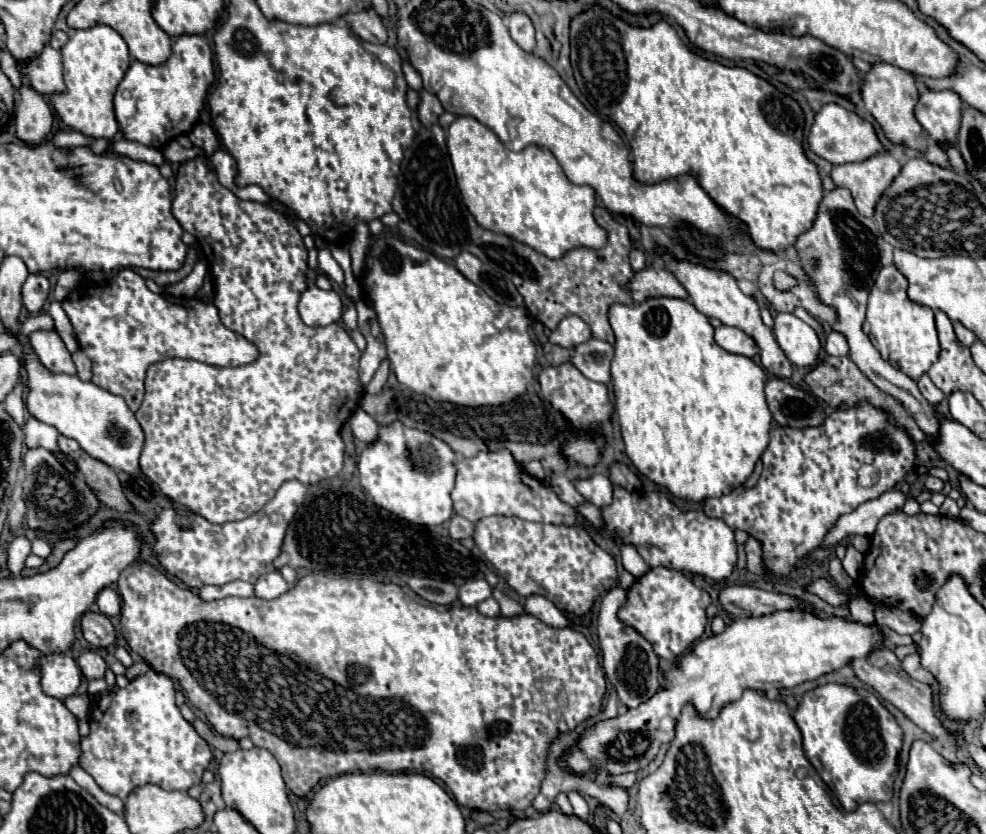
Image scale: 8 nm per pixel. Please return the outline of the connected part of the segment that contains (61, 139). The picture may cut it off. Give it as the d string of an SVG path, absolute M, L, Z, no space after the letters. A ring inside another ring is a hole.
M60 130L60 132L56 132L56 134L52 136L52 142L54 142L56 146L60 146L60 148L66 148L66 150L72 150L72 148L76 148L76 146L92 144L90 138L82 136L82 134L76 132L76 130Z

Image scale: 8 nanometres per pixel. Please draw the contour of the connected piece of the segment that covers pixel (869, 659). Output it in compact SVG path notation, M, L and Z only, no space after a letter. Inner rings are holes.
M876 648L876 650L870 652L866 658L854 658L854 660L850 660L848 666L852 668L852 672L856 674L858 680L862 680L864 684L872 686L886 702L894 704L894 706L896 706L902 714L906 714L916 726L920 726L920 728L926 730L930 736L934 736L934 740L944 748L944 750L940 750L944 758L950 760L950 758L956 756L956 754L954 754L956 748L954 748L954 738L952 738L952 734L948 734L948 732L940 726L938 716L934 714L934 708L932 708L932 690L930 690L930 686L908 678L908 676L904 674L904 670L900 670L900 662L898 662L898 658L894 656L892 650L888 650L888 648Z

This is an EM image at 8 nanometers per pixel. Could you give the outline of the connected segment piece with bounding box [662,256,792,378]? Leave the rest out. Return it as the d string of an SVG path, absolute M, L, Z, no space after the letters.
M662 256L666 268L682 282L682 286L688 290L690 302L708 318L718 318L722 324L726 326L736 326L740 330L744 330L748 336L754 338L754 342L760 348L760 358L762 358L762 366L774 374L776 378L790 378L792 376L792 364L786 358L784 350L780 348L780 344L776 342L776 336L772 332L772 328L768 328L762 318L760 318L760 310L758 304L752 296L742 294L742 290L738 288L736 280L726 274L726 272L718 272L718 270L708 270L708 268L698 268L692 266L690 262L676 262L670 256Z

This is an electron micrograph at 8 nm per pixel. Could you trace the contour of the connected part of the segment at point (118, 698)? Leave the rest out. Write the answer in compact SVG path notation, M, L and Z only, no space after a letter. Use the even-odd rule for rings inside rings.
M148 670L146 674L130 680L126 688L114 688L112 692L100 694L90 710L90 734L80 740L80 760L78 766L86 770L96 784L122 800L128 798L128 794L144 784L158 784L166 790L188 790L202 780L202 772L208 768L212 760L212 752L208 748L208 742L194 730L190 722L186 722L174 702L174 682L166 674L160 674L156 670Z

